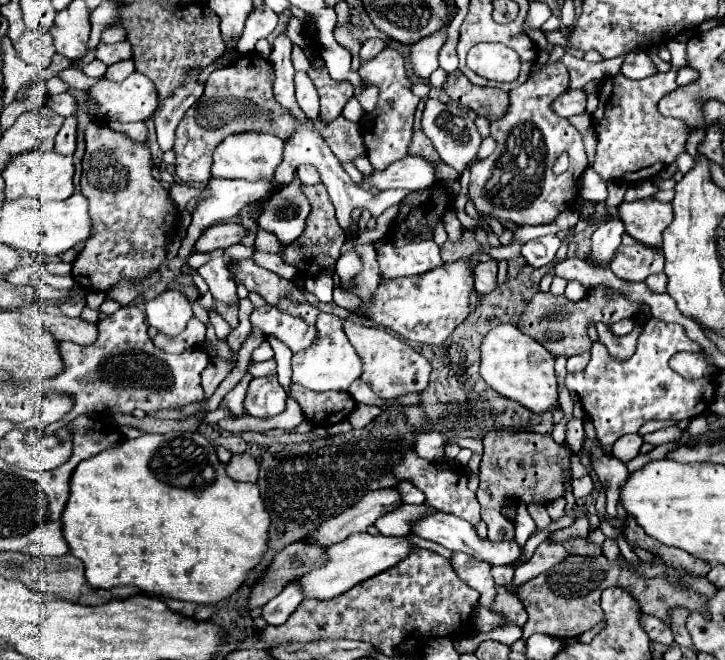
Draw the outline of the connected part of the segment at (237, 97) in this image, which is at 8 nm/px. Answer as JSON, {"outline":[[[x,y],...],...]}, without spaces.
{"outline":[[[255,50],[239,56],[235,62],[221,70],[213,70],[201,102],[189,108],[177,128],[177,138],[173,152],[177,156],[177,178],[187,184],[203,184],[211,176],[213,148],[225,140],[225,136],[237,132],[269,132],[283,142],[293,136],[297,120],[273,100],[273,64],[259,56]]]}

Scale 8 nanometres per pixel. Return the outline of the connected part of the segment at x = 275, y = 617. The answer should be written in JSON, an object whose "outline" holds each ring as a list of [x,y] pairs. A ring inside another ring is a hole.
{"outline":[[[289,584],[281,594],[277,594],[273,600],[269,600],[263,606],[261,618],[269,624],[269,626],[277,626],[283,624],[287,620],[287,616],[303,602],[303,594],[301,588],[297,588],[297,584]]]}

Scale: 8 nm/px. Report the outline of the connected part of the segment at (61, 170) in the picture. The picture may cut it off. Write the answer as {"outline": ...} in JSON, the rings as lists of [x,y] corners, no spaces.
{"outline":[[[23,152],[21,156],[11,156],[9,164],[5,164],[3,180],[5,180],[5,198],[15,200],[19,196],[33,196],[41,200],[65,200],[73,194],[73,160],[71,156],[63,156],[57,152]]]}

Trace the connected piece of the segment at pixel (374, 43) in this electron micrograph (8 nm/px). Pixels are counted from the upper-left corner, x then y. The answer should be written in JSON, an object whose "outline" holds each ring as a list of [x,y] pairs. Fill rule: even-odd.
{"outline":[[[369,38],[363,42],[363,48],[361,48],[361,60],[369,60],[373,56],[377,56],[383,48],[385,48],[385,40],[379,40],[379,38]]]}

